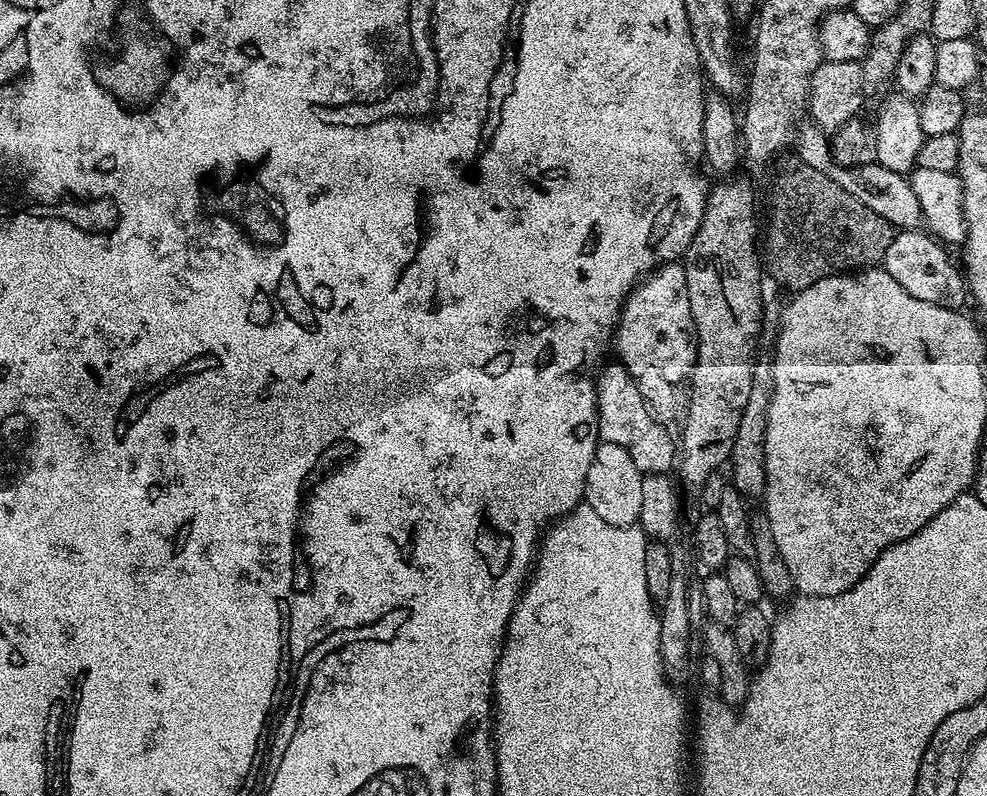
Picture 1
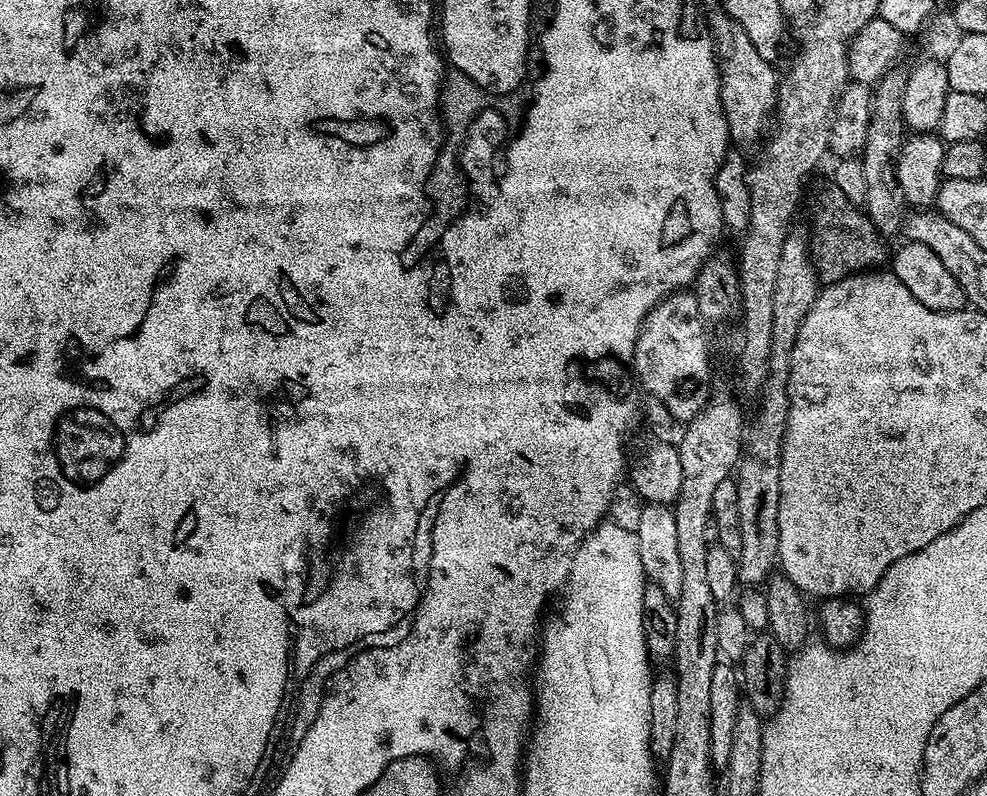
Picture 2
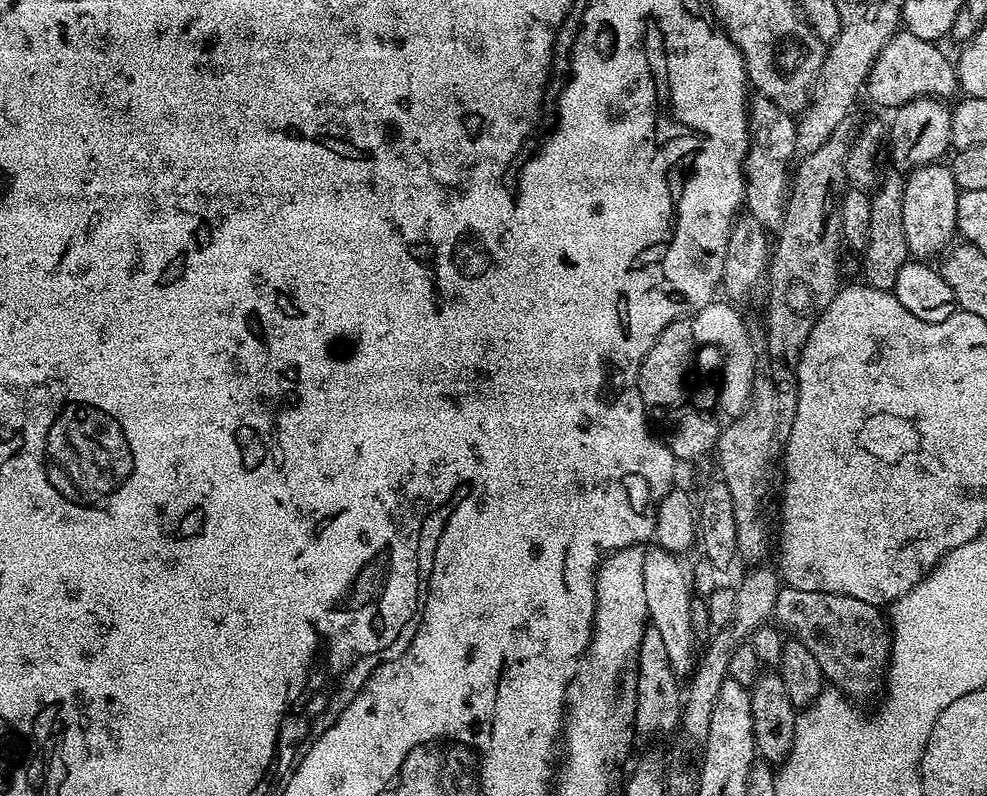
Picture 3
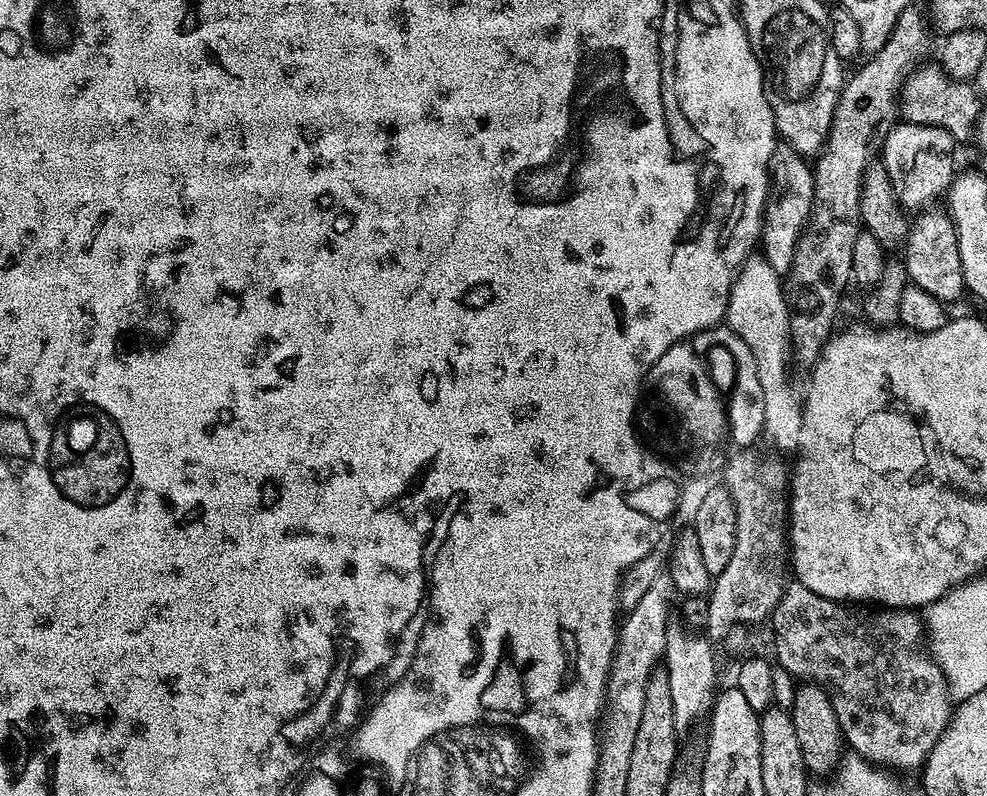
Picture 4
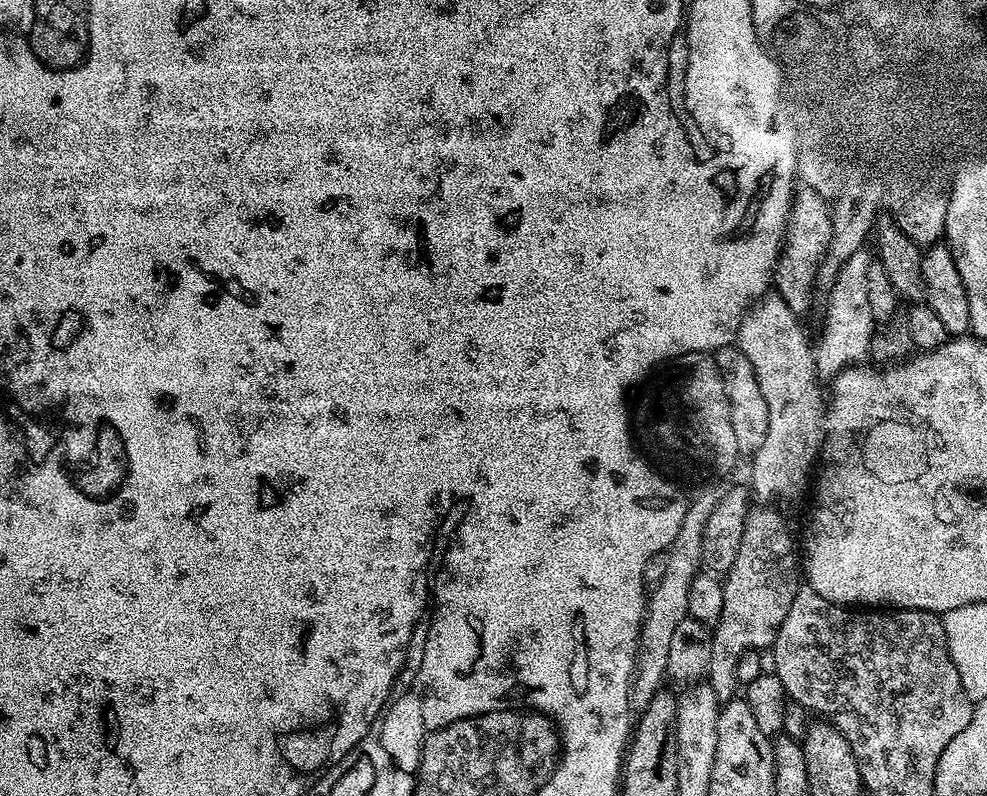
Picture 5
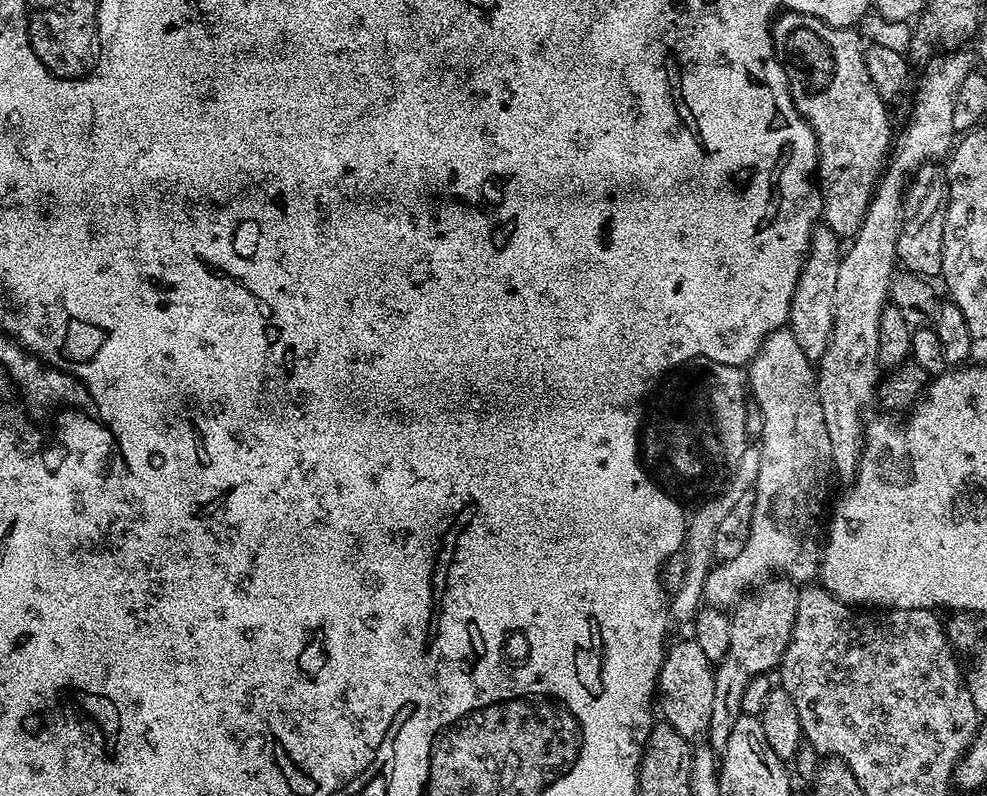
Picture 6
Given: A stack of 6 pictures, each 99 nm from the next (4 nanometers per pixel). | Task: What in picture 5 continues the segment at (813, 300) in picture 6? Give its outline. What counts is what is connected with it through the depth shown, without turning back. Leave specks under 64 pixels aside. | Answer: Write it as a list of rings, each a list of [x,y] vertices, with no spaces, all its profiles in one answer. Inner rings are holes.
[[[803,186],[795,189],[788,225],[784,227],[784,243],[780,245],[780,257],[776,260],[774,290],[790,306],[797,318],[812,308],[812,287],[817,287],[820,266],[828,254],[832,237],[832,213],[829,201]]]

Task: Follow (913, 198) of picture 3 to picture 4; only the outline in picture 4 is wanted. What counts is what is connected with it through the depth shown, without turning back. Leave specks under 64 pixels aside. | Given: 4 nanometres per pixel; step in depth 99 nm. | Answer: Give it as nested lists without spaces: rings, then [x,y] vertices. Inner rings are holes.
[[[924,210],[919,213],[917,220],[911,221],[908,238],[903,245],[902,259],[906,270],[908,271],[908,279],[911,283],[916,284],[919,288],[926,290],[928,294],[934,294],[936,298],[945,302],[956,300],[960,295],[965,295],[964,287],[964,271],[962,270],[962,254],[958,254],[958,234],[956,233],[956,223],[952,220],[951,215],[947,211],[928,212],[932,210]]]

